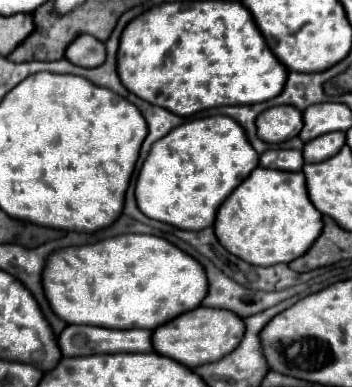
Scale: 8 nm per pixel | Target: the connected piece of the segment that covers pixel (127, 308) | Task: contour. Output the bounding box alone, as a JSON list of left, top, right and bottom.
[42,234,206,330]

